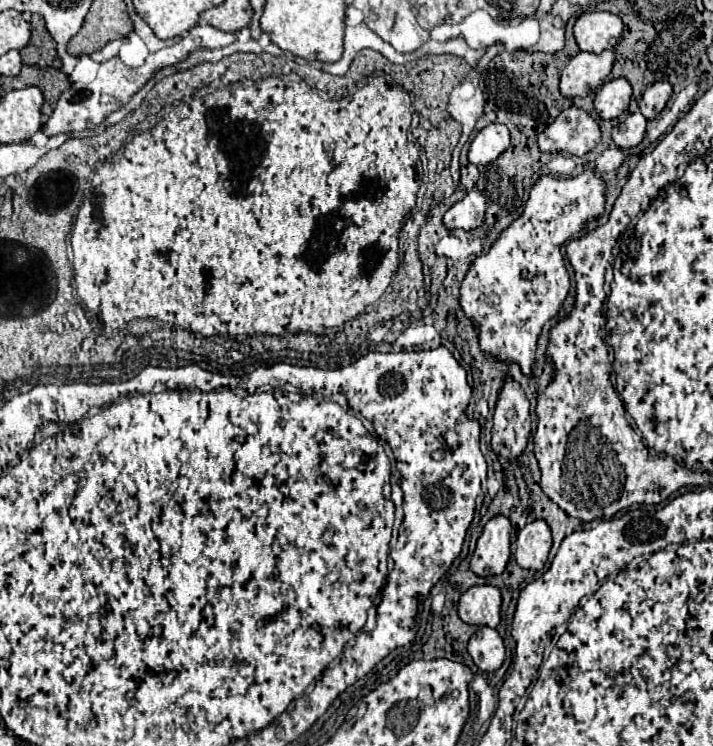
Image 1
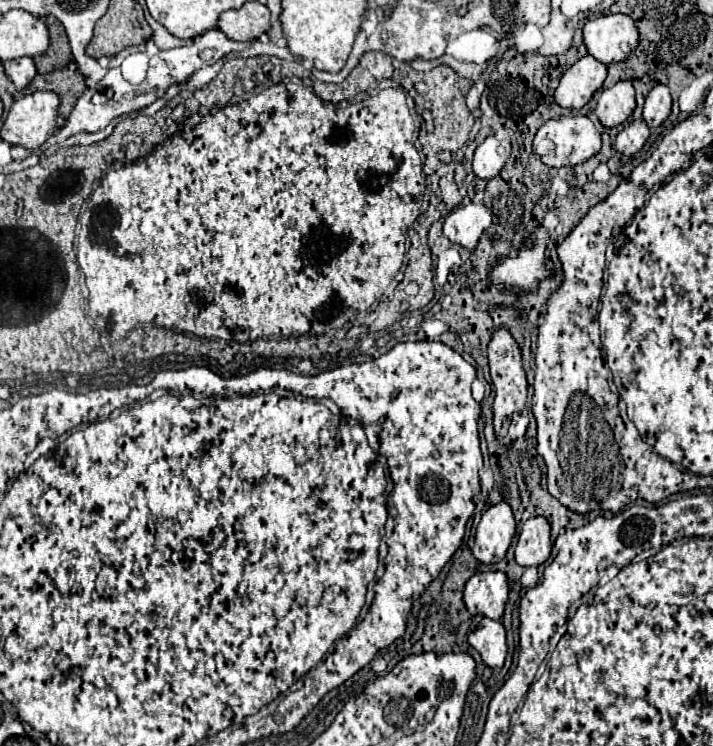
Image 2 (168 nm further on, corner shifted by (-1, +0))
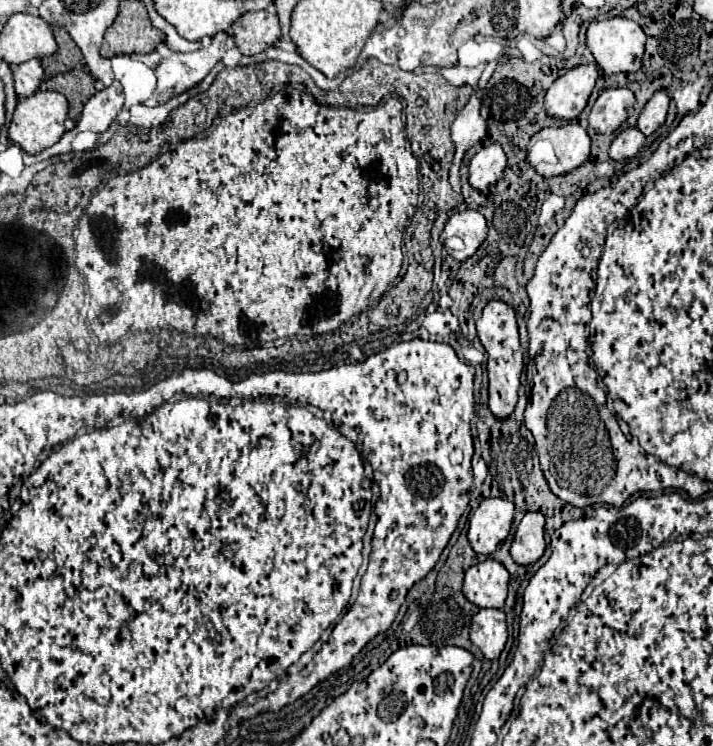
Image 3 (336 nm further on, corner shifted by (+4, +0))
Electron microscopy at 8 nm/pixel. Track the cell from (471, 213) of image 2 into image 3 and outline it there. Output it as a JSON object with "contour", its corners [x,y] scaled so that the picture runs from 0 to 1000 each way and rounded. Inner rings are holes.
{"contour":[[[669,282],[635,287],[619,314],[619,324],[627,340],[644,351],[663,343],[680,319],[683,319],[680,292]]]}

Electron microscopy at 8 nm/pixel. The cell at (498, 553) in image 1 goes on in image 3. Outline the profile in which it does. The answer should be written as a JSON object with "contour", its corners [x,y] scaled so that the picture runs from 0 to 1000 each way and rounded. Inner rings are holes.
{"contour":[[[677,668],[658,697],[658,729],[669,743],[694,740],[714,718],[719,673],[711,668]]]}

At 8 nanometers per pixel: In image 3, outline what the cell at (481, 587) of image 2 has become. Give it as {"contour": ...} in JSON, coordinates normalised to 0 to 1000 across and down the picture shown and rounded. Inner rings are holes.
{"contour":[[[697,751],[663,756],[652,767],[652,799],[672,815],[703,815],[711,802],[714,767]]]}

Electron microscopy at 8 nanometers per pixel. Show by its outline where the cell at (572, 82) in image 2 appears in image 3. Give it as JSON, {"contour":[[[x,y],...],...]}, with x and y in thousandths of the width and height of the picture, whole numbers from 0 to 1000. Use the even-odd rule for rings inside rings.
{"contour":[[[820,86],[798,94],[776,110],[764,126],[764,147],[787,161],[806,161],[823,142],[823,134],[837,110],[837,88]]]}

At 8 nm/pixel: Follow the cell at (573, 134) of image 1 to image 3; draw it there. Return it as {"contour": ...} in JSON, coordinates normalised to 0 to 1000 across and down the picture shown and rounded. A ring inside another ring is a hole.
{"contour":[[[795,164],[790,169],[778,172],[762,172],[750,182],[745,182],[745,190],[739,196],[739,217],[750,225],[753,233],[773,239],[773,236],[787,236],[809,223],[815,223],[826,212],[826,180],[820,172],[815,172],[809,164]]]}

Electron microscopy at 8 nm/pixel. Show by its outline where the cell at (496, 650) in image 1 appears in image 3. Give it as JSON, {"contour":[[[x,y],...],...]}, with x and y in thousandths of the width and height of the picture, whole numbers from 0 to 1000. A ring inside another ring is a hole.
{"contour":[[[675,815],[661,834],[661,861],[677,874],[683,885],[700,882],[711,861],[711,828],[705,818]]]}

